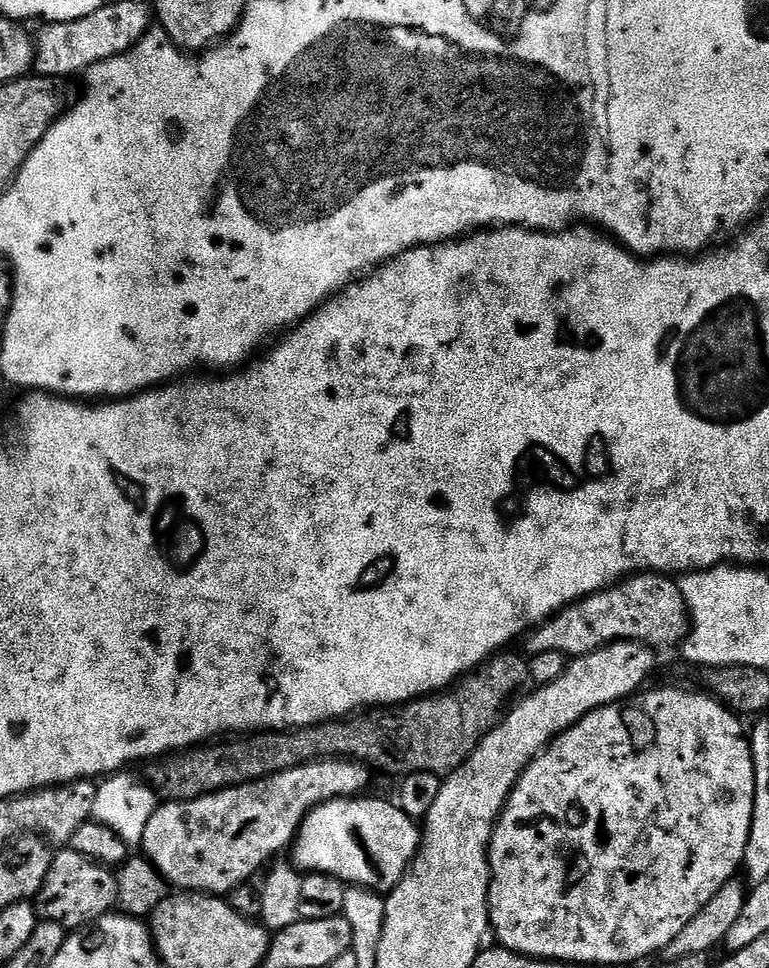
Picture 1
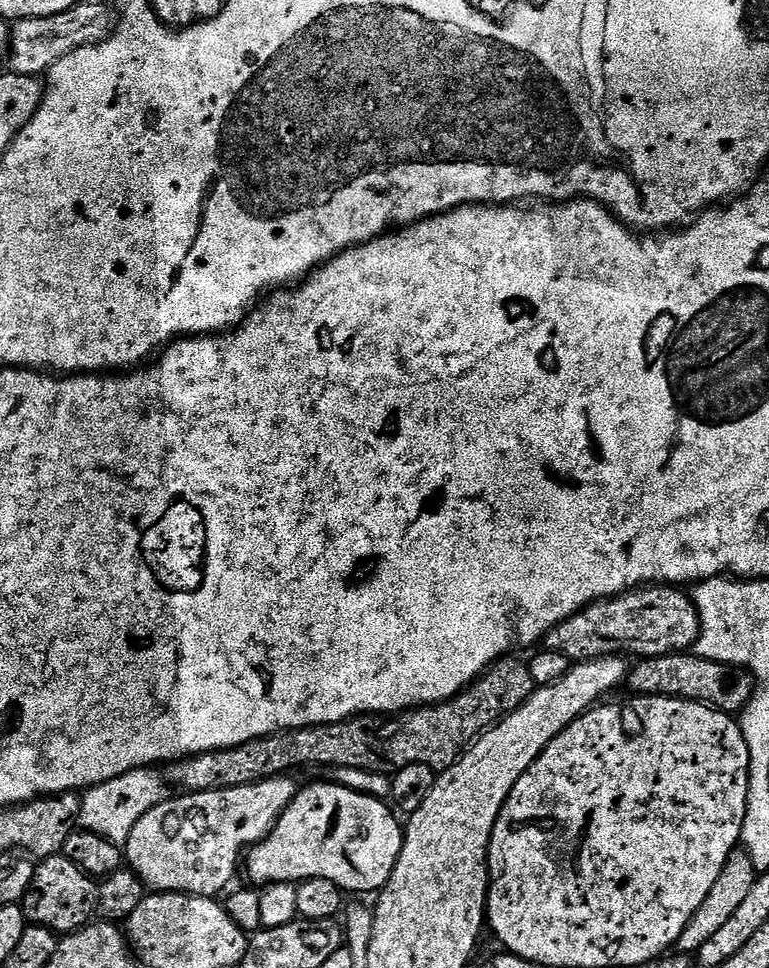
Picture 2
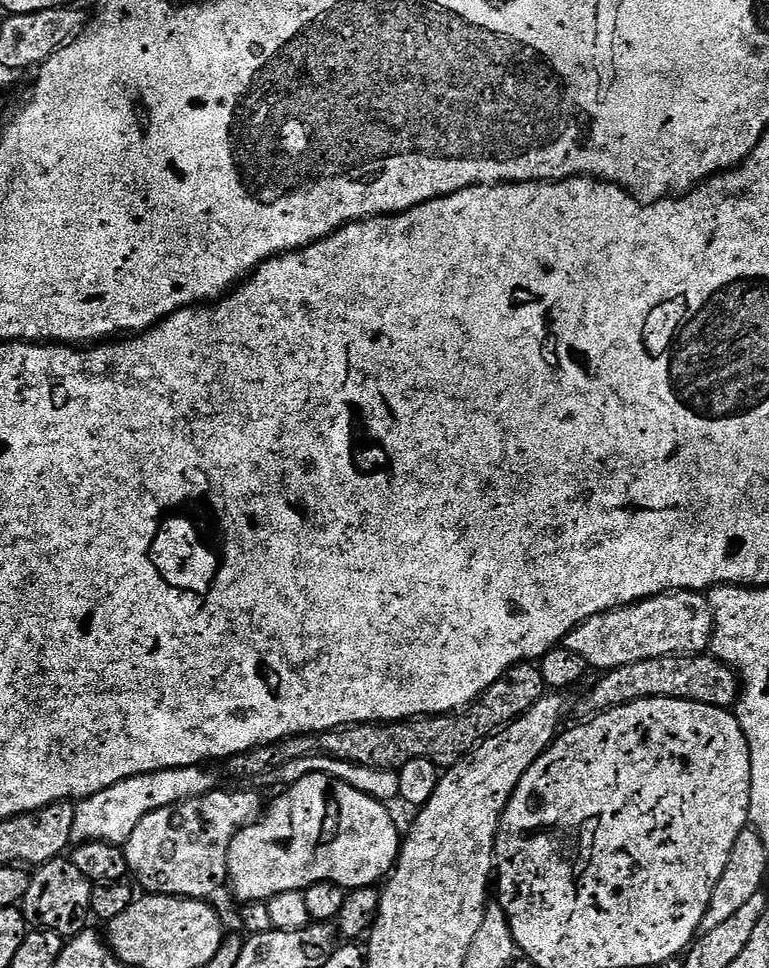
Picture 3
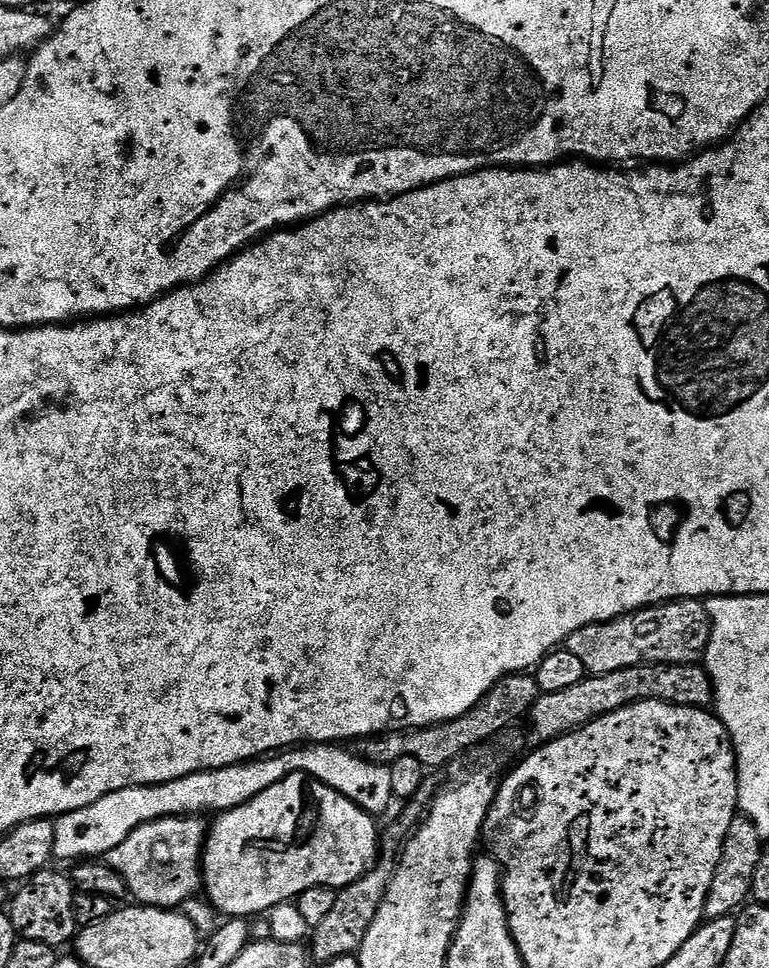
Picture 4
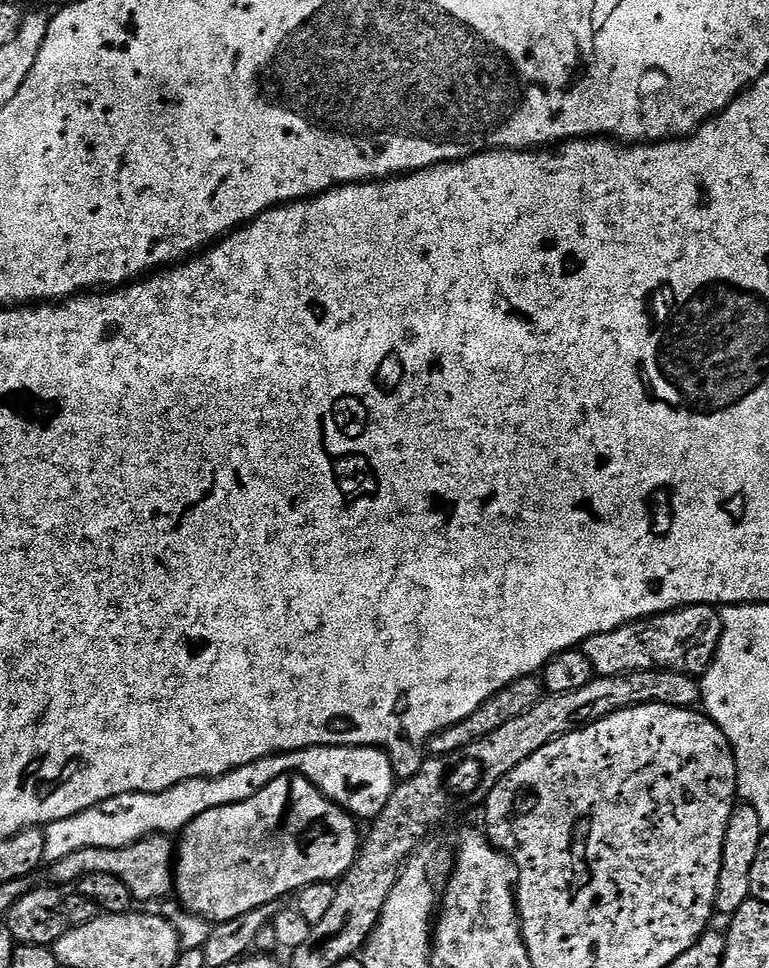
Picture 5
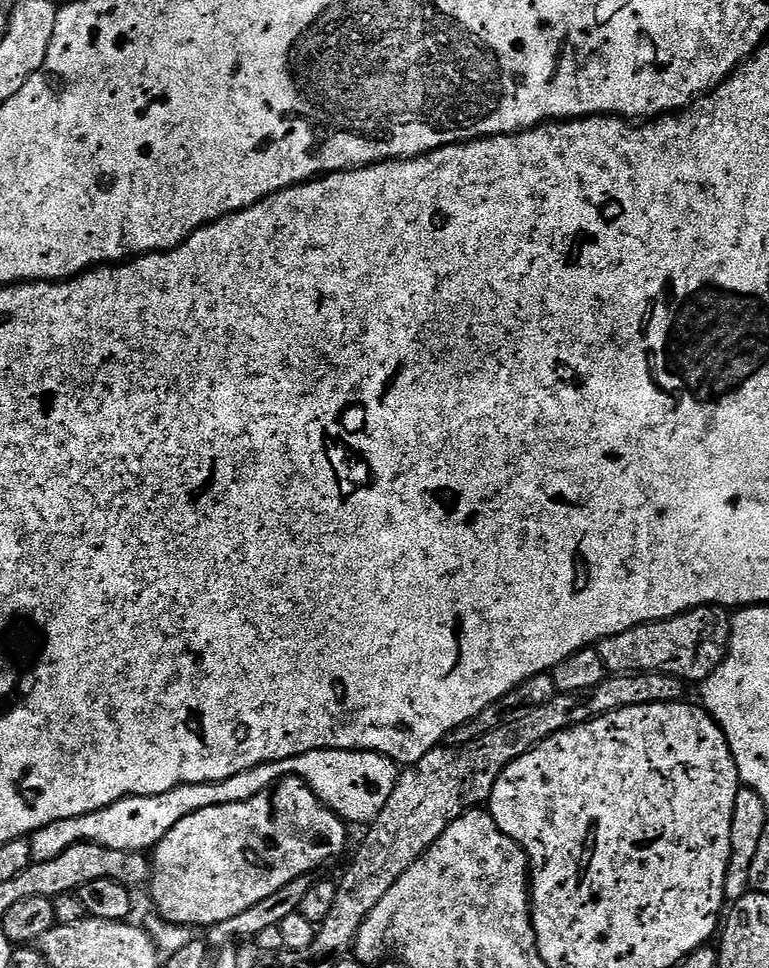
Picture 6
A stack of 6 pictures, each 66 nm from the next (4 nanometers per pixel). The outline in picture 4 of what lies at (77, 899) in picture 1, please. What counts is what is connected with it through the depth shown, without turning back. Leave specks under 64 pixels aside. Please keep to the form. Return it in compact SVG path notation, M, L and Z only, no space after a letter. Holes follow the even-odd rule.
M45 870L35 872L19 885L20 893L10 900L10 915L17 937L30 942L42 942L60 950L63 944L71 945L78 931L76 897L78 895L71 879L60 872Z

